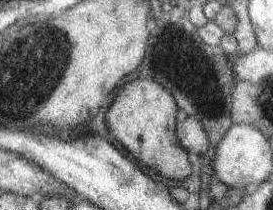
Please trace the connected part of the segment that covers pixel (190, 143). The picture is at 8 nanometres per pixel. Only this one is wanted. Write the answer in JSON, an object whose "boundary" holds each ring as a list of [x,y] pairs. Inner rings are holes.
{"boundary":[[[126,80],[107,104],[105,119],[114,140],[136,160],[166,178],[182,180],[191,173],[188,153],[203,155],[209,149],[210,141],[199,120],[188,116],[177,121],[177,112],[176,99],[154,80]]]}

